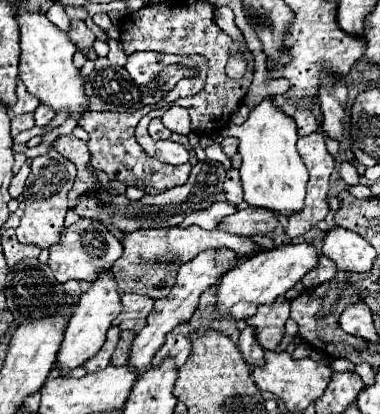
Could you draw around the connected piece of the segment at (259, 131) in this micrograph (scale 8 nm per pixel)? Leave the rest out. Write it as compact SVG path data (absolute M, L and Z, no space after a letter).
M273 96L263 98L243 124L227 124L227 130L221 134L239 138L239 154L243 156L243 166L239 170L247 204L281 214L299 212L303 208L309 174L297 152L297 126L293 118L287 118L287 114L279 110Z

